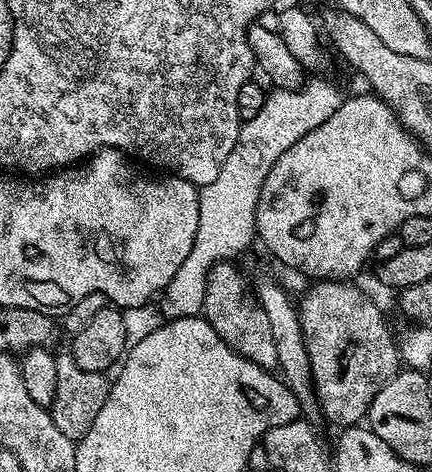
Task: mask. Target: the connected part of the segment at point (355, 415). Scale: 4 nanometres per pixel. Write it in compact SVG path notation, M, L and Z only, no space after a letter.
M317 280L304 293L304 298L298 301L298 312L300 314L300 327L304 336L304 343L308 358L310 359L310 371L312 372L312 386L316 389L316 402L320 405L320 417L328 420L335 427L356 427L361 424L368 416L368 408L370 403L374 403L374 395L378 395L378 391L382 391L382 387L402 368L402 358L398 348L397 338L392 338L392 333L388 330L388 325L384 322L384 313L359 289L358 286L352 285L356 283L345 283L344 281L326 281Z

